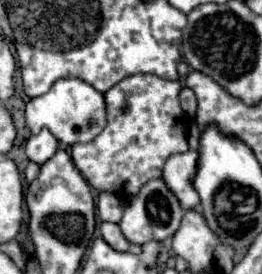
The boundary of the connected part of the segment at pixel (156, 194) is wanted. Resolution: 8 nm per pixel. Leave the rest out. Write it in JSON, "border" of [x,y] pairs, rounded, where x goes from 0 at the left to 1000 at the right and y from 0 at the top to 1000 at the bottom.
{"border":[[[573,653],[542,675],[527,712],[504,712],[489,726],[473,792],[458,807],[458,836],[496,887],[542,894],[580,872],[626,880],[634,865],[664,858],[672,836],[687,828],[687,807],[695,807],[695,755],[687,755],[687,734],[672,726],[672,712],[641,690],[626,653]]]}

